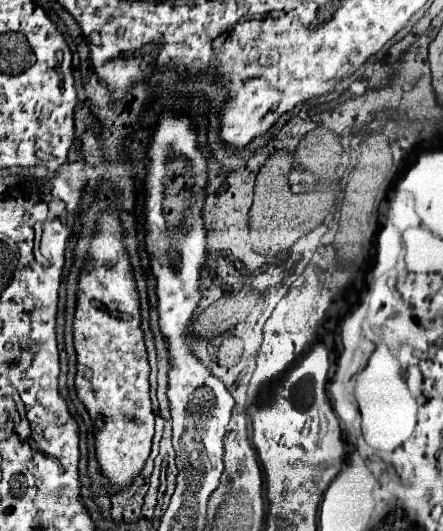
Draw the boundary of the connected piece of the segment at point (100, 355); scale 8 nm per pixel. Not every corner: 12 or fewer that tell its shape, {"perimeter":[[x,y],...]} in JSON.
{"perimeter":[[123,237],[77,289],[77,395],[123,489],[151,453],[139,295]]}

